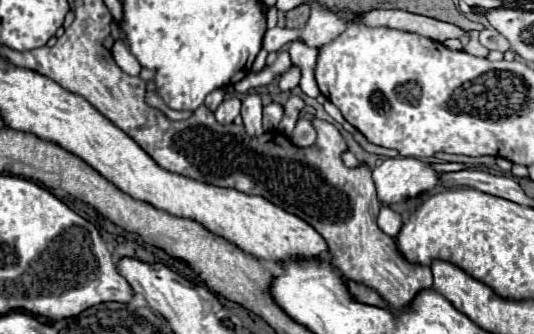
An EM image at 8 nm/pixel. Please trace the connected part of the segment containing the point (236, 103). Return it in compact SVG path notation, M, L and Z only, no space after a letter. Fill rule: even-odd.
M231 96L221 102L221 106L215 112L215 118L219 124L231 124L239 116L239 112L241 112L241 100L237 96Z

